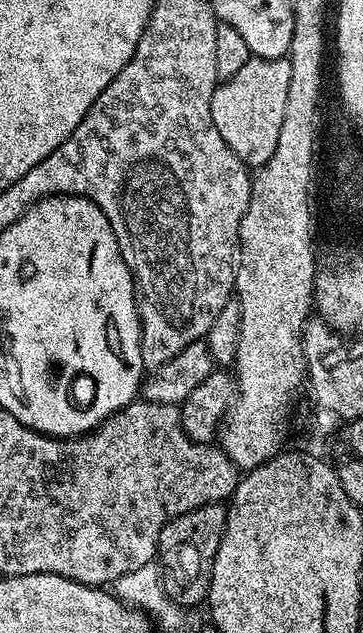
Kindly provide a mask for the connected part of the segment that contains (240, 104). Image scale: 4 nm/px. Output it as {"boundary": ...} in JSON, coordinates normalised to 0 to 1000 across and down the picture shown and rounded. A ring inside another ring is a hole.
{"boundary":[[[694,92],[658,114],[609,128],[584,148],[584,193],[606,205],[606,218],[691,267],[719,265],[760,237],[771,199],[782,194],[782,167],[793,163],[793,130],[804,123],[796,93]]]}

